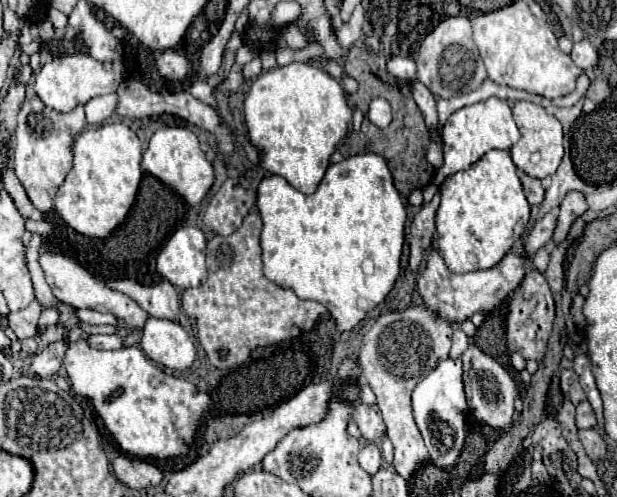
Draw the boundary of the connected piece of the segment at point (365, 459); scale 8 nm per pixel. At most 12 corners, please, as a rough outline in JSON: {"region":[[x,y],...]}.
{"region":[[374,442],[358,454],[358,462],[368,474],[376,474],[382,454]]}

